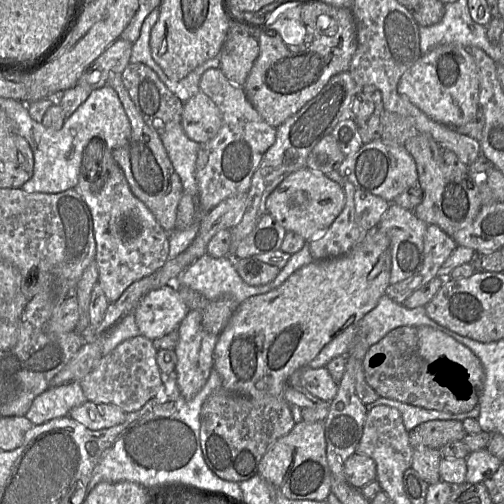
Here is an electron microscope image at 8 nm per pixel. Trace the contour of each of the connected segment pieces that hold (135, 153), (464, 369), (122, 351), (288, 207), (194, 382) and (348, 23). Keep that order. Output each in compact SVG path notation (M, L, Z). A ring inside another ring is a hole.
M111 75L107 84L117 92L131 125L129 142L113 150L113 158L122 169L131 192L147 206L161 227L170 234L176 230L177 208L184 192L181 179L172 165L160 134L146 124L130 98L123 85L122 75Z
M430 326L418 327L417 337L417 351L422 359L433 365L455 368L481 393L485 381L484 368L468 347Z
M141 335L121 342L79 381L87 400L112 404L126 413L140 410L164 382L164 376L157 364L157 351L153 340Z
M304 167L289 174L269 195L266 210L289 232L301 235L310 241L326 231L345 206L343 187L324 173Z
M189 311L177 328L179 340L174 349L177 361L175 373L177 385L182 396L192 399L206 384L213 369L213 354L219 335L206 331L202 325L201 314Z
M322 1L304 6L293 6L270 28L261 31L258 43L260 52L243 90L265 122L277 129L316 97L334 75L349 70L357 49L357 30L351 9L333 7Z

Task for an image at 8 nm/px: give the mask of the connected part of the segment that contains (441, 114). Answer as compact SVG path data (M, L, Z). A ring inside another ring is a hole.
M440 45L421 55L401 76L397 91L432 120L452 128L470 122L479 109L477 66L468 50L459 45Z

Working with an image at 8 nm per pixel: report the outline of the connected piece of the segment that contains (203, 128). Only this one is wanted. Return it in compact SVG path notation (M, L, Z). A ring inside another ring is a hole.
M199 91L184 103L181 125L189 139L203 144L220 130L222 115L217 105Z

